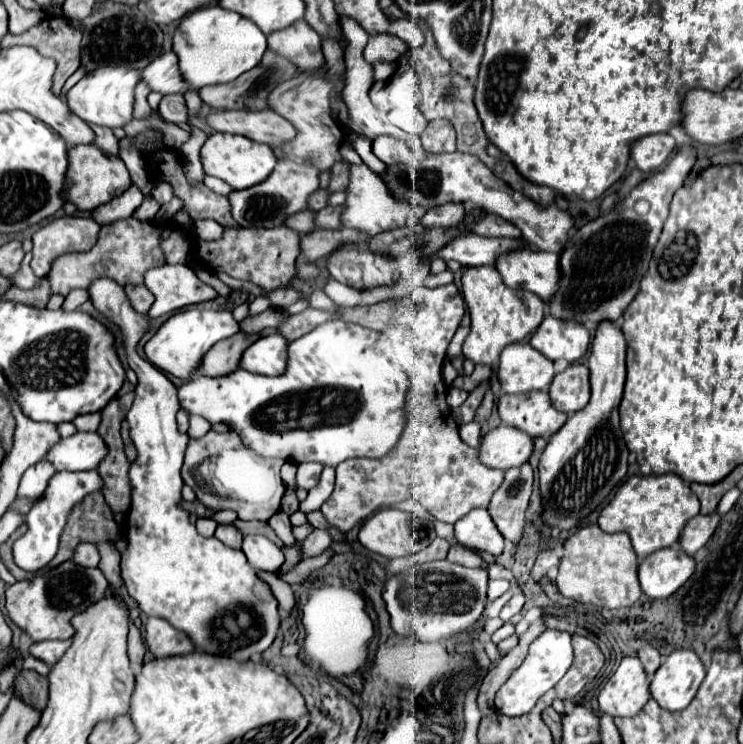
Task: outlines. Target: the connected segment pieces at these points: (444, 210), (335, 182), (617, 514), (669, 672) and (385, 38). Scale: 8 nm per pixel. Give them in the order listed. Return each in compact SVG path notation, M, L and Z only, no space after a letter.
M443 204L443 206L435 206L431 208L421 224L423 226L451 226L455 222L459 222L465 216L465 204Z
M337 162L333 166L333 176L331 176L331 184L329 190L337 192L337 190L345 190L349 184L349 164L345 162Z
M649 474L627 478L613 500L601 510L599 526L605 532L627 532L639 560L651 552L677 544L679 534L689 518L699 514L699 500L691 488L675 474Z
M675 650L665 658L651 680L653 700L669 710L685 710L705 678L705 666L693 650Z
M377 32L375 36L369 36L363 56L367 62L377 62L377 60L395 62L405 52L407 52L407 44L401 38L387 32Z

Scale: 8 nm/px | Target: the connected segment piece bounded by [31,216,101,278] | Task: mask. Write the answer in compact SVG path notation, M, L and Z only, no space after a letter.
M63 216L51 220L47 226L33 234L33 260L31 268L35 276L47 276L51 260L67 252L87 252L97 242L99 224L91 218Z

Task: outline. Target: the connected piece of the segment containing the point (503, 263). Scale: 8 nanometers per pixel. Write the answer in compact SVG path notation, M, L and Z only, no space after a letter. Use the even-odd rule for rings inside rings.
M527 250L517 256L501 256L495 266L509 288L529 290L547 304L559 288L559 254Z

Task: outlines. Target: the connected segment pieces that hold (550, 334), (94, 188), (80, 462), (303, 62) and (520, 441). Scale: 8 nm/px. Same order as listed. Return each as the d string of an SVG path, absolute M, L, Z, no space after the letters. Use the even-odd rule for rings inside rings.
M545 314L529 342L549 360L567 360L573 364L587 354L589 330L577 320L559 320L551 314Z
M95 144L75 146L67 152L67 158L69 158L69 166L65 178L65 200L73 202L83 212L97 208L99 204L113 200L115 196L121 196L131 186L131 176L125 168L125 162L121 158L103 154Z
M77 432L71 438L63 438L47 456L47 460L57 468L57 470L93 470L97 464L109 454L107 444L99 434L89 434L89 432Z
M297 20L283 30L271 32L267 36L267 44L277 54L293 60L293 64L297 64L301 70L315 72L325 64L321 54L321 38L309 28L305 20Z
M513 426L491 428L481 436L479 462L487 468L509 470L519 464L525 464L533 452L533 438L527 432Z

